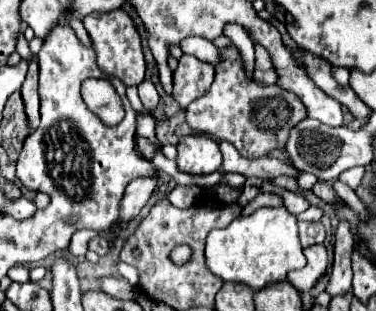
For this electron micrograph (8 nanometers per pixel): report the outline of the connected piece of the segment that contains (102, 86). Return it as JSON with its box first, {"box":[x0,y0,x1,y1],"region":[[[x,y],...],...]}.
{"box":[81,78,125,125],"region":[[[88,78],[81,85],[81,96],[85,103],[93,103],[93,111],[103,125],[119,125],[125,111],[123,103],[108,79]]]}

